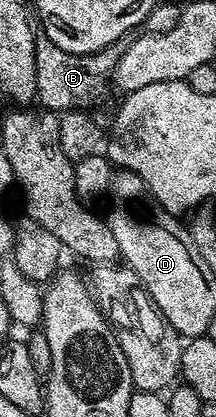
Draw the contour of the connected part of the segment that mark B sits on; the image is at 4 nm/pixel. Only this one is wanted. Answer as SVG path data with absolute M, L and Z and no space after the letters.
M45 36L35 40L35 93L42 109L56 112L95 108L107 94L107 86L112 85L113 75L121 60L125 46L122 41L114 42L103 50L92 54L74 54L57 48L53 40Z

